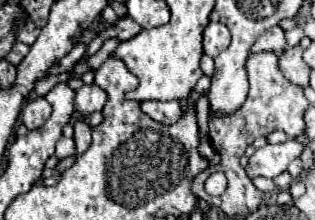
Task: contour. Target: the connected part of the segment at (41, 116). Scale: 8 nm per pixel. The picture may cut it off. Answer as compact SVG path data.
M43 97L29 101L21 111L21 121L25 123L27 129L39 129L49 117L51 117L51 105Z

